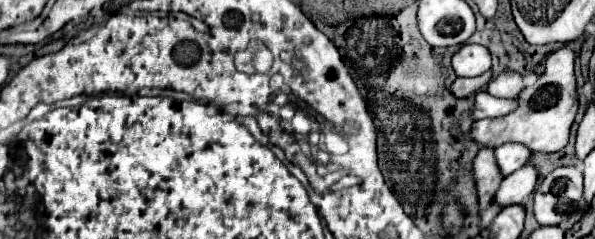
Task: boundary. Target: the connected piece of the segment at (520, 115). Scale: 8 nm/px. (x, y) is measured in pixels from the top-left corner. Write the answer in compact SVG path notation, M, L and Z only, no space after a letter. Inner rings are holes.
M562 46L560 50L552 52L546 58L546 68L544 74L538 76L534 86L524 88L518 98L518 106L510 114L502 118L492 118L492 120L478 120L470 128L470 138L476 142L480 148L496 148L502 146L504 142L516 142L522 146L528 146L532 154L536 152L558 152L568 144L570 136L570 126L574 122L576 110L578 110L578 94L576 94L576 78L572 72L572 48Z

